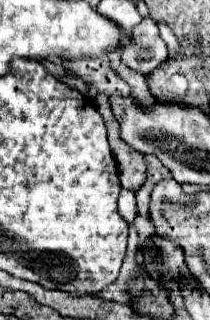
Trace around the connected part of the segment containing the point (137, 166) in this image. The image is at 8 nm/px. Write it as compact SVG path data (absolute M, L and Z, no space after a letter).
M97 94L95 100L93 100L95 108L99 110L99 114L103 116L105 120L105 126L109 130L109 144L111 144L111 150L113 150L113 156L117 160L117 166L119 166L119 180L121 180L121 186L127 188L127 190L133 190L137 192L145 178L147 178L147 164L145 164L145 156L127 148L127 144L123 144L123 140L119 140L119 126L115 124L115 118L111 114L111 106L109 106L109 100L105 94Z

